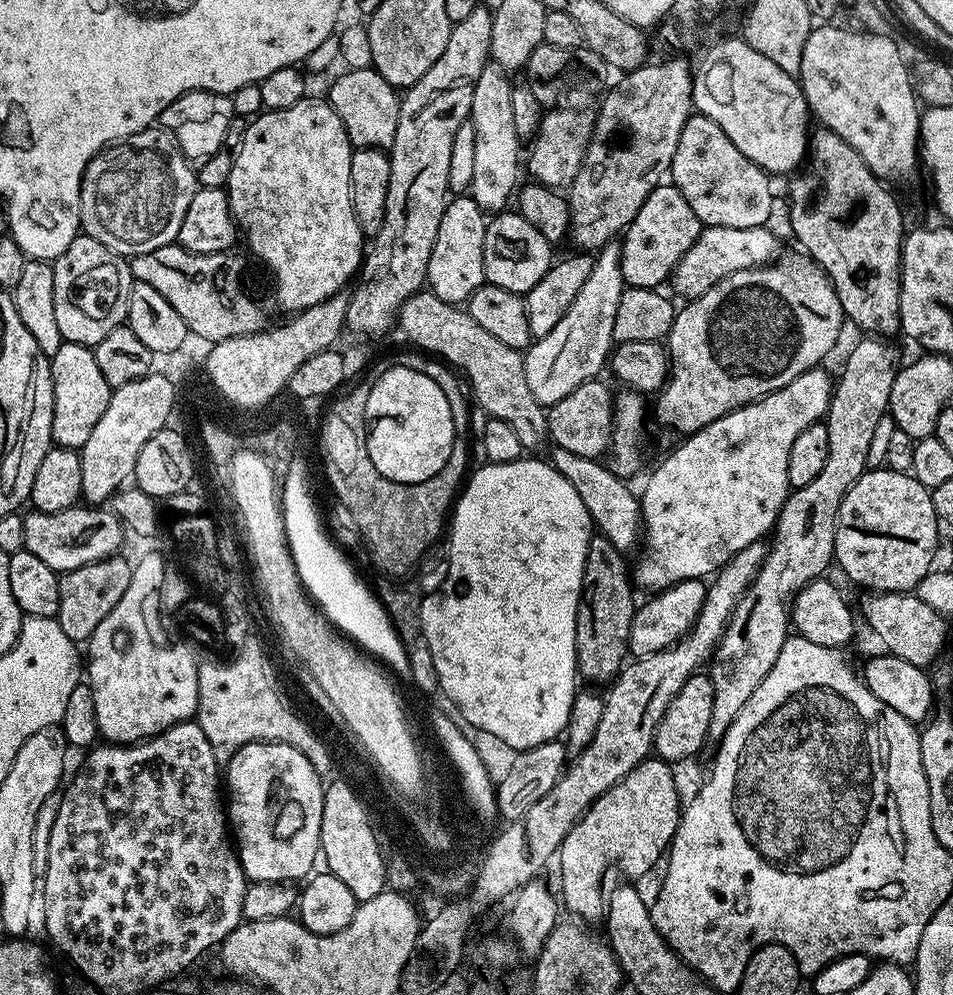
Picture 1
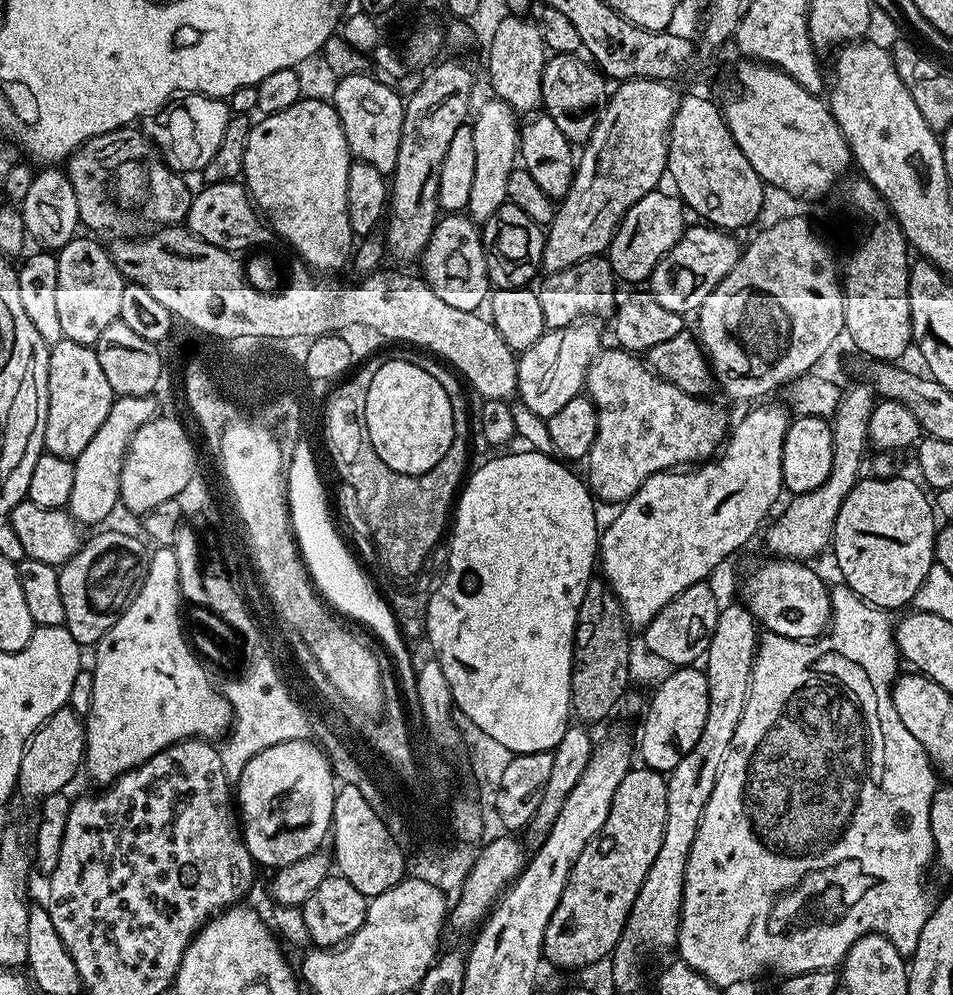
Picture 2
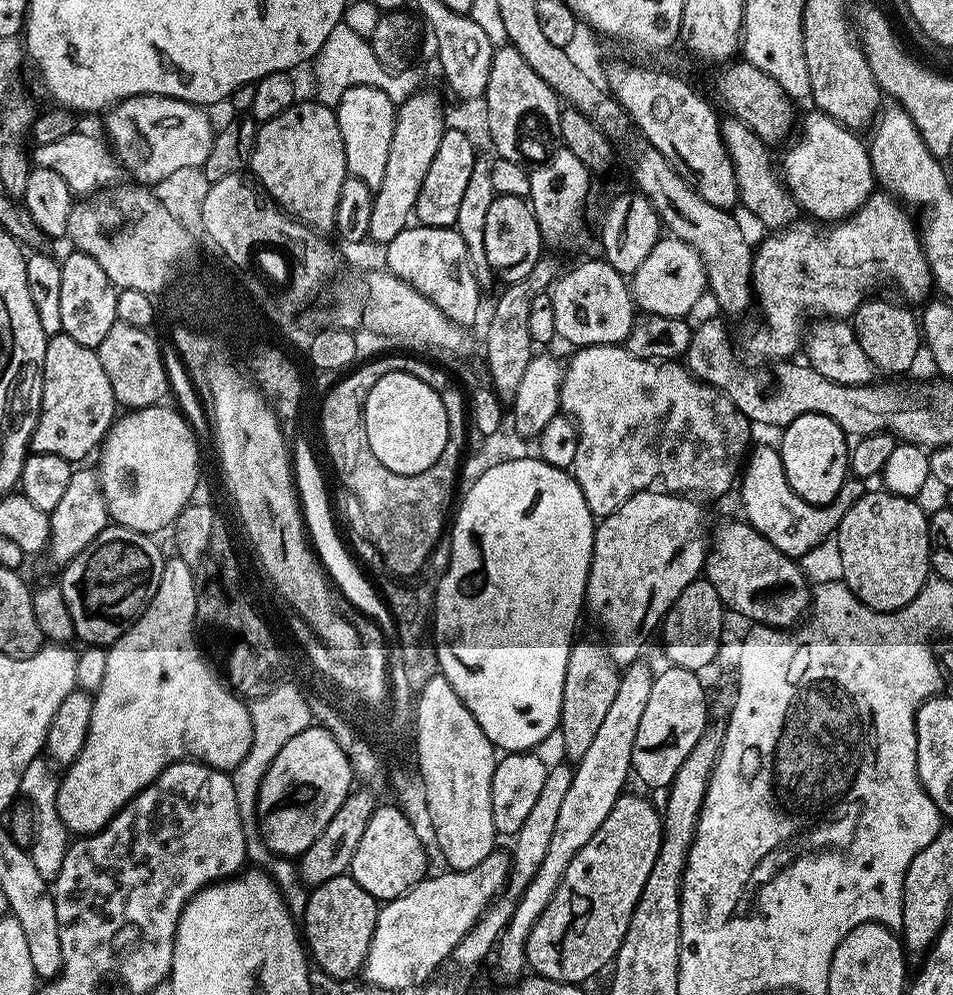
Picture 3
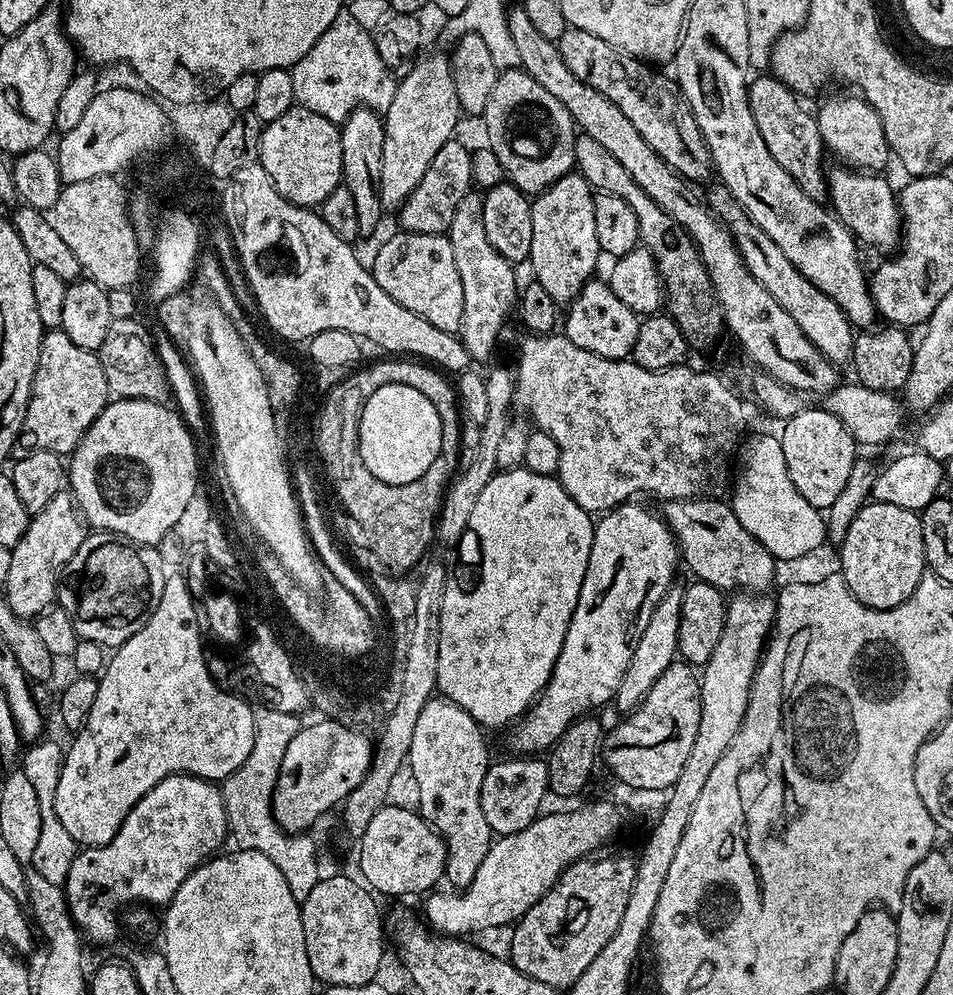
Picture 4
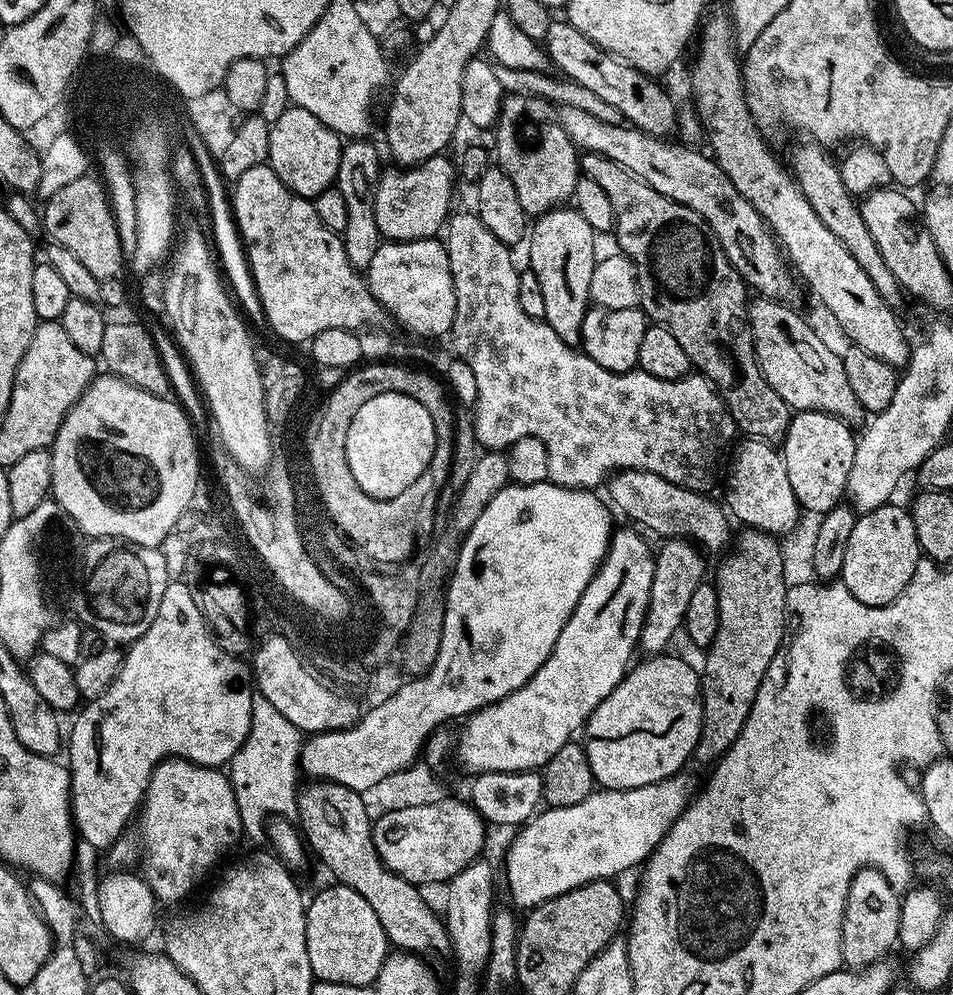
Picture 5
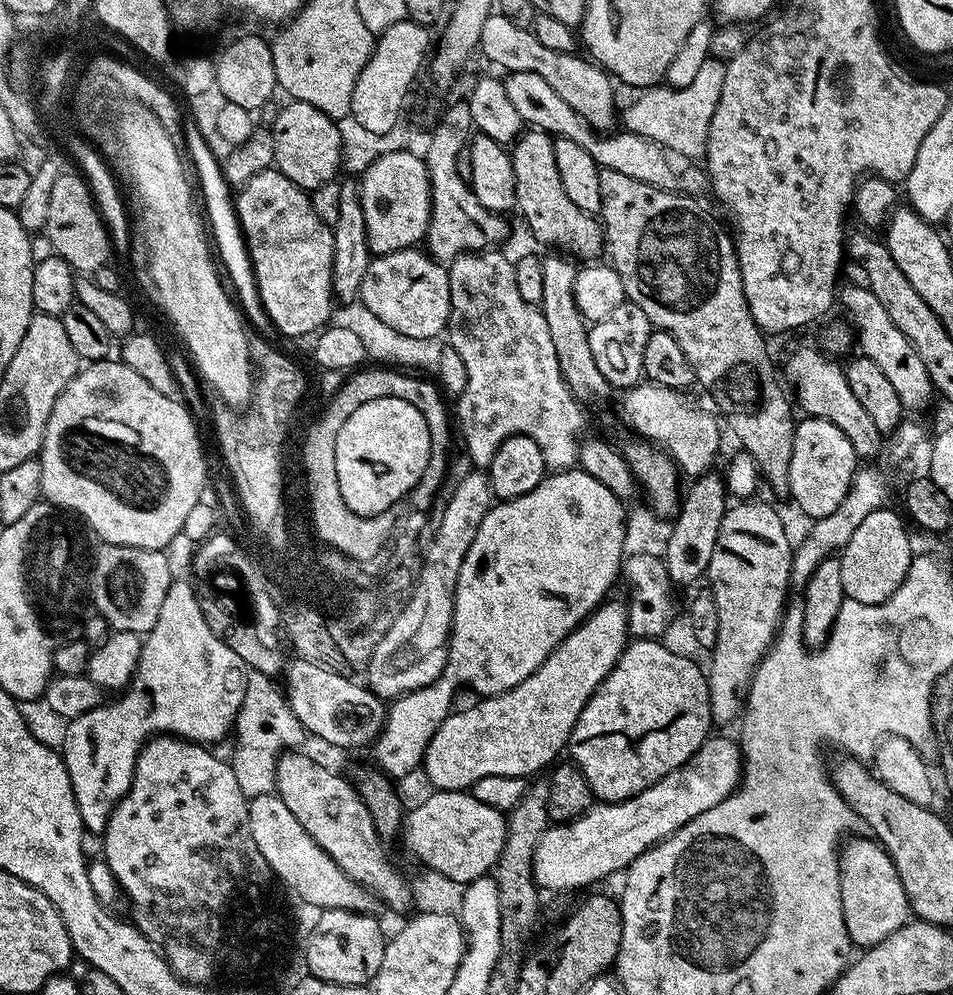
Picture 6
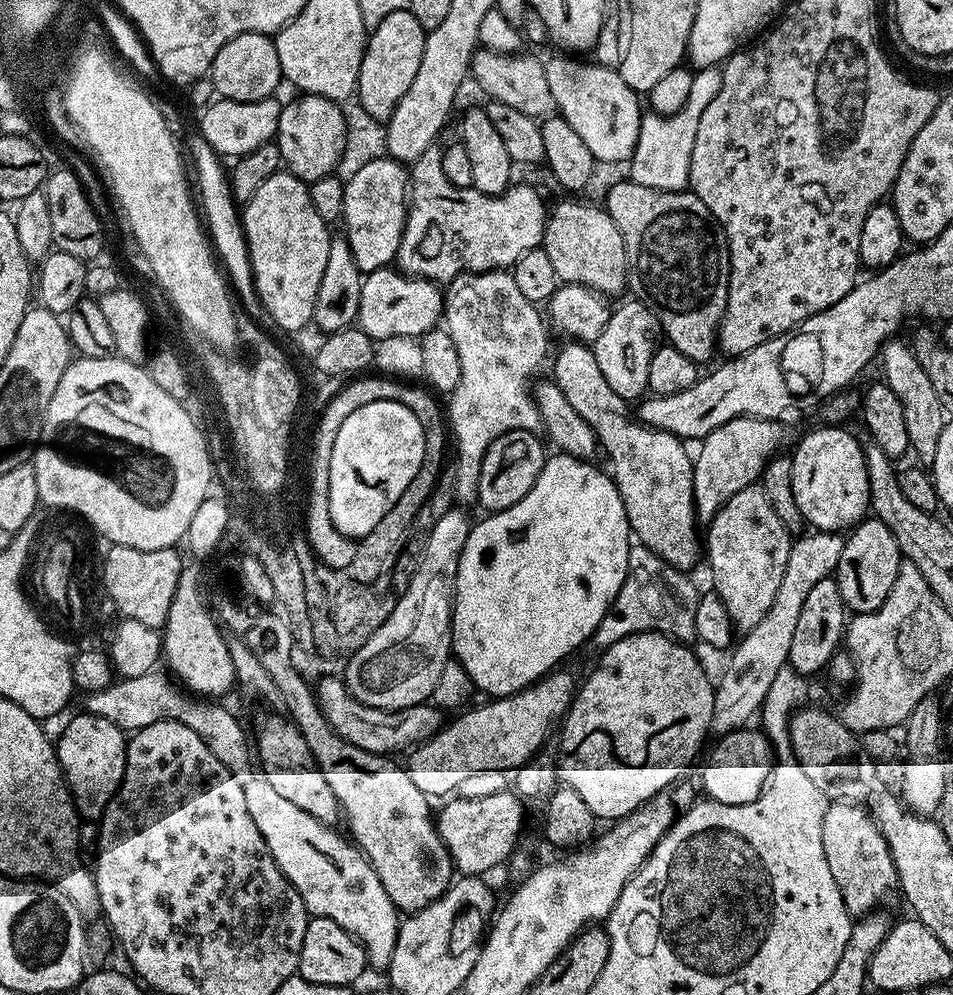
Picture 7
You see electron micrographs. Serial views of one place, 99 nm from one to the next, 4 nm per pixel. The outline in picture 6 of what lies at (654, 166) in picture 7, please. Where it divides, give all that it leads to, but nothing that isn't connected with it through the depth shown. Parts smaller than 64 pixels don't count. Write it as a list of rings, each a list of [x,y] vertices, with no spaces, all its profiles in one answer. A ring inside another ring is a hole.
[[[706,59],[699,67],[698,74],[690,86],[671,88],[653,86],[643,89],[640,96],[624,112],[623,127],[647,140],[658,142],[663,148],[680,158],[703,157],[707,150],[707,136],[710,122],[718,106],[722,92],[723,78],[726,76],[723,59]]]

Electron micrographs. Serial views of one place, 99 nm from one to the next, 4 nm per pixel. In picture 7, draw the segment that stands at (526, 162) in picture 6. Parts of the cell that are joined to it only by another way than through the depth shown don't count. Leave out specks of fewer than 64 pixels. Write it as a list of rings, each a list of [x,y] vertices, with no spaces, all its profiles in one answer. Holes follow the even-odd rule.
[[[564,198],[551,205],[544,222],[542,247],[550,254],[554,274],[561,282],[581,284],[593,292],[609,294],[625,287],[628,279],[628,263],[624,257],[622,234],[614,226],[614,218],[603,207],[579,204],[579,199]]]

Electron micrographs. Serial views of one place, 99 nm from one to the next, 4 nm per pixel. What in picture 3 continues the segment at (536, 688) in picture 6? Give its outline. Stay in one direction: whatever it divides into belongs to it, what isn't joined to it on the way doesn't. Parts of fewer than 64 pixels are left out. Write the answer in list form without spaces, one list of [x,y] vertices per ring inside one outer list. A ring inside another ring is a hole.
[[[649,490],[634,494],[618,510],[603,517],[596,524],[592,547],[592,565],[588,571],[588,585],[584,591],[587,611],[596,615],[606,635],[612,639],[612,660],[618,666],[635,664],[641,659],[644,643],[661,627],[670,606],[704,571],[704,560],[710,547],[710,527],[703,503],[675,492]]]

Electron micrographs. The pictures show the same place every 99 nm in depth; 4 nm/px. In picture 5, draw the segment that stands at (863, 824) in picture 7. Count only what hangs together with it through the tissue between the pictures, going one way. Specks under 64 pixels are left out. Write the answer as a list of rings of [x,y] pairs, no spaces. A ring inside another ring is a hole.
[[[863,868],[852,879],[846,898],[846,910],[842,918],[842,961],[849,969],[859,970],[877,964],[889,954],[888,948],[896,948],[900,939],[900,902],[902,896],[877,868]]]

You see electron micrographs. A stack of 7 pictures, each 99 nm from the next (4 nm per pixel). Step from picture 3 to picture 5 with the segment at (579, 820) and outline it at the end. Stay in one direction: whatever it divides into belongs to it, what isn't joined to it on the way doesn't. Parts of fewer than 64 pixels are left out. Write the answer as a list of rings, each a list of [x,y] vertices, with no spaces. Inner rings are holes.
[[[668,538],[661,544],[664,545],[657,547],[654,552],[654,582],[650,582],[650,602],[640,631],[638,648],[644,654],[660,654],[665,651],[674,632],[684,627],[684,615],[694,590],[698,590],[698,586],[706,580],[705,553],[691,540]]]

